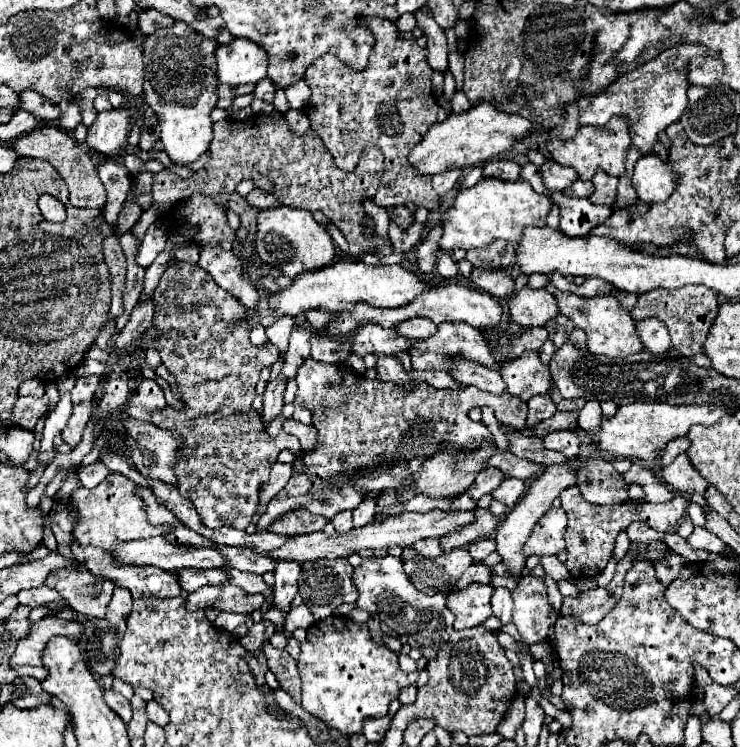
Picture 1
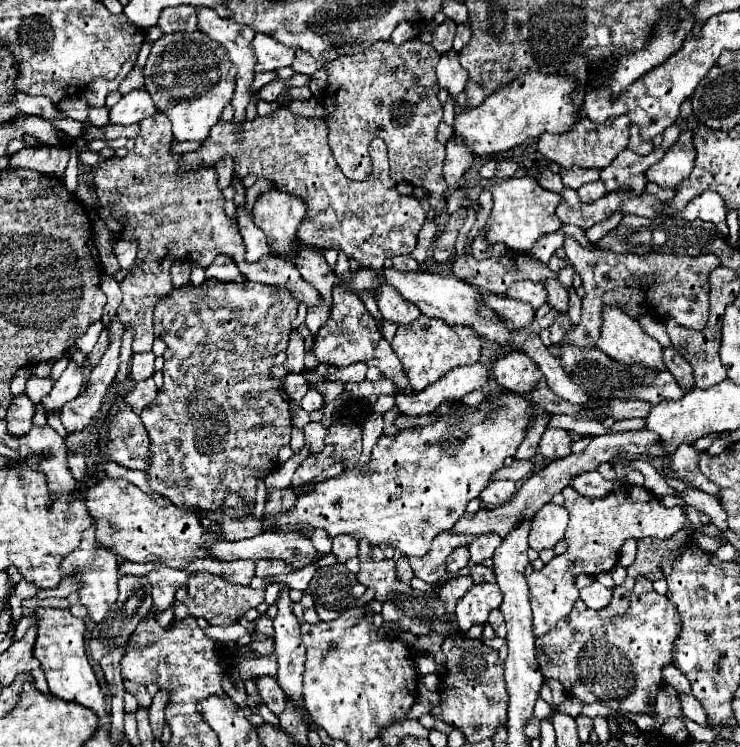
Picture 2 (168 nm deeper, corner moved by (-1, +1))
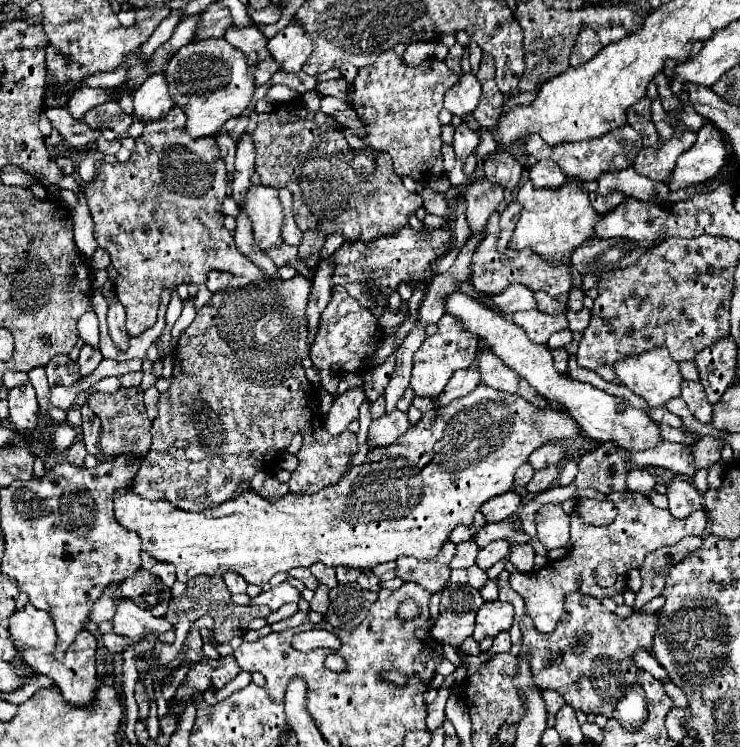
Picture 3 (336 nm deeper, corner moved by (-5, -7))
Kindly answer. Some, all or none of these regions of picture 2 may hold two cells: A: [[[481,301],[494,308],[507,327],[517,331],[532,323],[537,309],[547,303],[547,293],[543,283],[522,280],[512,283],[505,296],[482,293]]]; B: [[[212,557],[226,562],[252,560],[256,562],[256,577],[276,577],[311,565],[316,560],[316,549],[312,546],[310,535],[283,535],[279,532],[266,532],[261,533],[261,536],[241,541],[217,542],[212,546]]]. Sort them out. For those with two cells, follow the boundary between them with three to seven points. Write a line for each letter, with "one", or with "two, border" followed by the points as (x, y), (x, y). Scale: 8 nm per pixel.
A: two, border (504, 296), (526, 301), (536, 310)
B: two, border (255, 561), (259, 558), (280, 558), (297, 569)

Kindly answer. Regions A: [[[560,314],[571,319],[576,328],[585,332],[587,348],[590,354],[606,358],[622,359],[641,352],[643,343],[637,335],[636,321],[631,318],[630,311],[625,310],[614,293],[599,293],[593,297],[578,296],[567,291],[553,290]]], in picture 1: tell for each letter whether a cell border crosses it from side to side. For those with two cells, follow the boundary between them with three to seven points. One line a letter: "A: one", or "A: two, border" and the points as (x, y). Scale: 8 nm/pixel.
A: one

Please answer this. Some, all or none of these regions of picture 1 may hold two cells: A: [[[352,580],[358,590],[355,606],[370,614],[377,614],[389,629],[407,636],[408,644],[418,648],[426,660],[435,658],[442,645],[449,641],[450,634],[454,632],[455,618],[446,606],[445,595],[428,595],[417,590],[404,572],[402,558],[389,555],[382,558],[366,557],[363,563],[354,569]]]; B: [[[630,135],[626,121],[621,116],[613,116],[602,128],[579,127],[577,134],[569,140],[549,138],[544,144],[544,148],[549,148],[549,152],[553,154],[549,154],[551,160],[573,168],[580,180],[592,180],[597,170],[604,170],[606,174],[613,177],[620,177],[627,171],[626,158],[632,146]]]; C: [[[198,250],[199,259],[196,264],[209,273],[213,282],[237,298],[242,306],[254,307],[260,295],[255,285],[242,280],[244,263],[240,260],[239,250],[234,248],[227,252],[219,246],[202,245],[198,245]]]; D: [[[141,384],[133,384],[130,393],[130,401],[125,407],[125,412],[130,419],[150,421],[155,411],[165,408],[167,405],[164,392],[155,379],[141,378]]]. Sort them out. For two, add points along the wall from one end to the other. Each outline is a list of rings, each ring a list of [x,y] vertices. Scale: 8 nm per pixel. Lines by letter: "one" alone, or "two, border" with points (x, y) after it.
A: one
B: one
C: one
D: one

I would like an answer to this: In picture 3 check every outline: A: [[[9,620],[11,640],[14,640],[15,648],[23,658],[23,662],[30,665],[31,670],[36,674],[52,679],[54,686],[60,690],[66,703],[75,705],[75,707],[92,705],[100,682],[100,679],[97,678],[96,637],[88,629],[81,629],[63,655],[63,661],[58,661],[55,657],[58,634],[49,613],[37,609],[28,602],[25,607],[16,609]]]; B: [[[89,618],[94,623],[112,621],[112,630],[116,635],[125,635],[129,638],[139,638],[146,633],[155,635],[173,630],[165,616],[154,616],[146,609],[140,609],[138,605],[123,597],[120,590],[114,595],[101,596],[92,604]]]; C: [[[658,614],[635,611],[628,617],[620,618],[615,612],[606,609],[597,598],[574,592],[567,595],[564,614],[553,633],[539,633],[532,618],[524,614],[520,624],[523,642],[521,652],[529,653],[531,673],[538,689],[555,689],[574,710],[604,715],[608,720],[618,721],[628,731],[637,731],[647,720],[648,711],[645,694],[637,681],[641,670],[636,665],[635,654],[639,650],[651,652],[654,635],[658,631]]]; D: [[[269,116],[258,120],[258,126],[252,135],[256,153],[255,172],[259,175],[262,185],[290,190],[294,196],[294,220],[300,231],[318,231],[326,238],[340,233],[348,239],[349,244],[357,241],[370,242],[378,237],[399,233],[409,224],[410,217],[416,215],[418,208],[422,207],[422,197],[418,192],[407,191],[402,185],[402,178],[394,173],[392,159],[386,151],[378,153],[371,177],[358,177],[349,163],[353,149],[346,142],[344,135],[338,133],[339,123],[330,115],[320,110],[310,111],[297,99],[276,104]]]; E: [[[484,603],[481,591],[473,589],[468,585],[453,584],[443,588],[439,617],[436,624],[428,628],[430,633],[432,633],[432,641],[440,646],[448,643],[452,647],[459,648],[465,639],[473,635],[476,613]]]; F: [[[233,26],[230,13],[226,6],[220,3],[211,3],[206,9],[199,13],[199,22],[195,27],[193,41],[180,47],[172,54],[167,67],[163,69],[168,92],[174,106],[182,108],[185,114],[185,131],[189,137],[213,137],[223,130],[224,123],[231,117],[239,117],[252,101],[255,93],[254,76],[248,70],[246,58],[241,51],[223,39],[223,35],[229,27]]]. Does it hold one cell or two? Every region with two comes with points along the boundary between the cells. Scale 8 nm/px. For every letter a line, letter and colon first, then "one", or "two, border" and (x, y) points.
A: one
B: two, border (123, 597), (117, 597), (114, 600), (114, 611), (111, 620)
C: one
D: one
E: one
F: two, border (222, 38), (211, 37), (193, 40)

